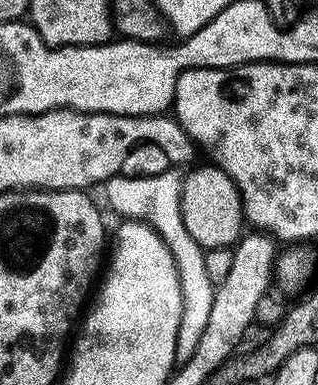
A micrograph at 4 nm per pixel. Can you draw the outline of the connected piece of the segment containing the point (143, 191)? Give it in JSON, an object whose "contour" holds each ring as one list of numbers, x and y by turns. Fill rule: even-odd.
{"contour":[[177,171,169,172,173,173,153,173,150,177,118,175,104,182,103,190,105,189,105,197,109,200,110,207,121,216,121,219,143,221,146,225,150,225,161,236,163,243,167,243,175,259,175,267,181,274,181,318,177,336,177,361,184,363,191,359,196,344,199,343,200,336,207,327,215,286,204,270,204,252,201,245,195,243,195,239,191,239,191,234,183,223,182,174]]}

